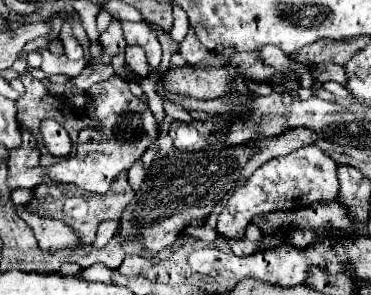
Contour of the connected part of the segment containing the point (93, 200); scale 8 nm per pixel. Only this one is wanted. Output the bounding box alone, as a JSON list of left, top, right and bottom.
[27,183,135,245]

